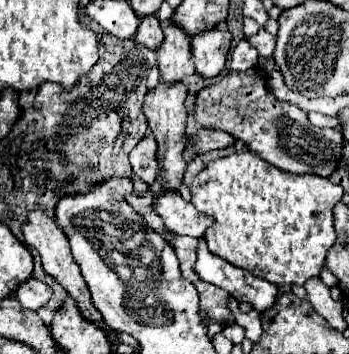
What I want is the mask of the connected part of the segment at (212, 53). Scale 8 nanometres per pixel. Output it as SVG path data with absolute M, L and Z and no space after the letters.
M218 26L200 32L192 38L192 58L196 62L196 72L204 78L214 78L226 64L226 56L232 44L232 34L220 30Z

